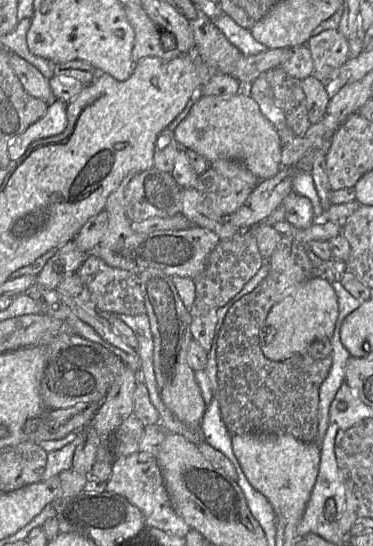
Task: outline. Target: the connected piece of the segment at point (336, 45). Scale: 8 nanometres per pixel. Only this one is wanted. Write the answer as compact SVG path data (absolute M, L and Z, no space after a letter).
M329 29L311 36L306 43L314 63L315 75L327 82L330 74L339 69L348 59L348 40L338 29Z

